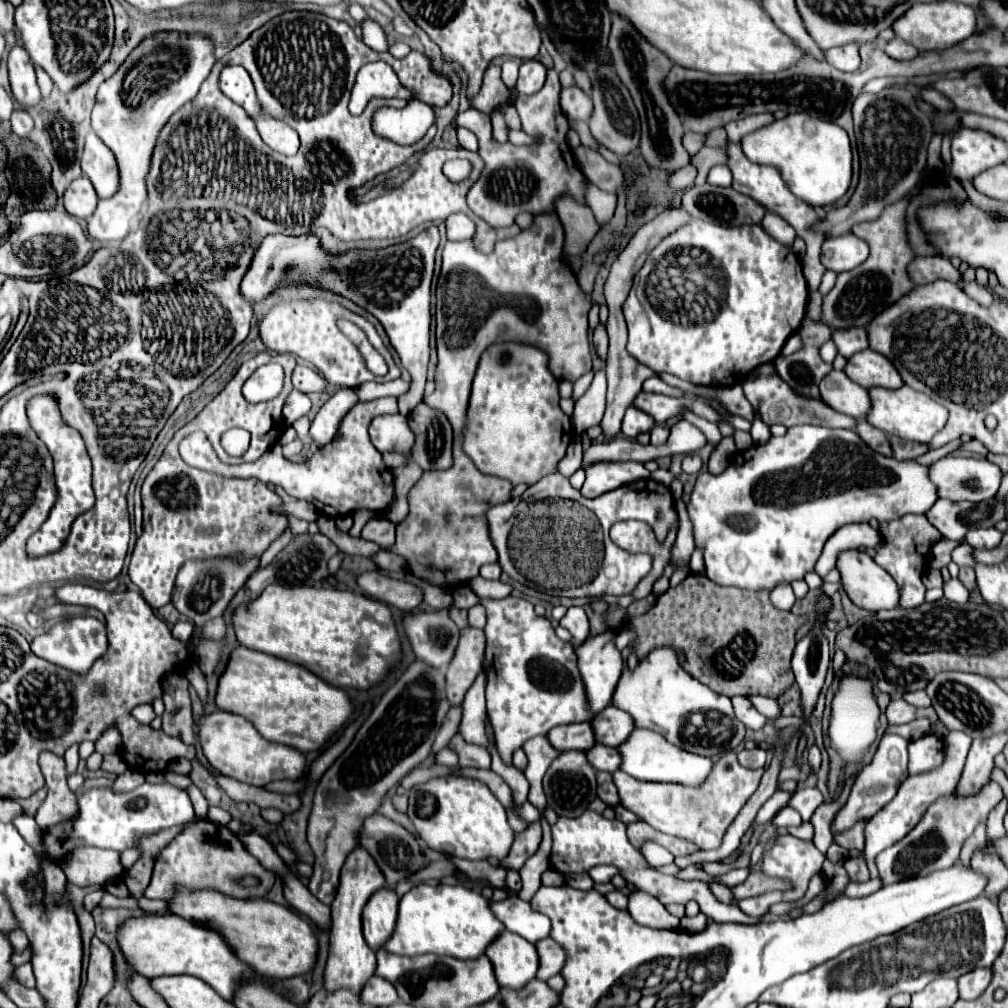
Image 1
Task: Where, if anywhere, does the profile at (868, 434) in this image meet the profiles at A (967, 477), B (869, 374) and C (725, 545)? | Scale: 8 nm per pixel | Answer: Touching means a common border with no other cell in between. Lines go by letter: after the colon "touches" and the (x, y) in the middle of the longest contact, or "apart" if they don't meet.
A: apart
B: apart
C: touches (869, 446)

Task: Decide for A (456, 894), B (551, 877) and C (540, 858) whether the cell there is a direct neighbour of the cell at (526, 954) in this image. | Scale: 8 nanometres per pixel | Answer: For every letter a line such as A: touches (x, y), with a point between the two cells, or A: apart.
A: touches (494, 940)
B: apart
C: apart

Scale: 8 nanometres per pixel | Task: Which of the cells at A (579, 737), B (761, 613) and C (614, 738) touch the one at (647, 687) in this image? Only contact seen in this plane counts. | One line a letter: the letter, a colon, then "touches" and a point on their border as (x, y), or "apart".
A: apart
B: touches (686, 671)
C: touches (626, 712)

